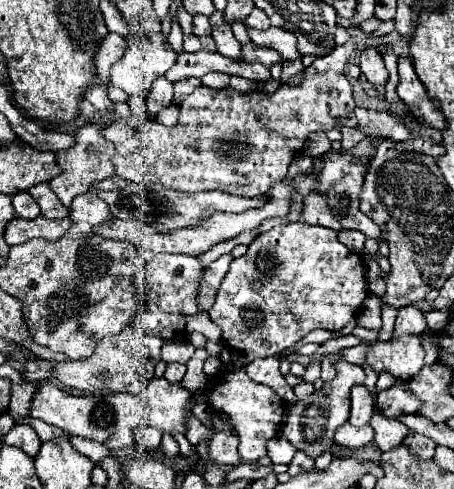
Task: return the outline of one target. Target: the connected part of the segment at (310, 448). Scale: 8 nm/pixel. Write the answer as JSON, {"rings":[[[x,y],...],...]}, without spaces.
{"rings":[[[337,365],[337,377],[325,381],[319,391],[313,393],[311,399],[299,401],[285,411],[283,433],[291,441],[291,445],[299,451],[305,451],[309,457],[317,459],[325,449],[333,445],[333,433],[339,425],[349,419],[349,391],[353,385],[361,385],[365,381],[365,373],[359,365]]]}

